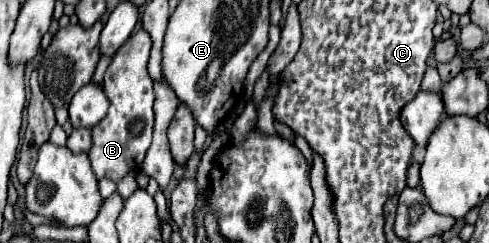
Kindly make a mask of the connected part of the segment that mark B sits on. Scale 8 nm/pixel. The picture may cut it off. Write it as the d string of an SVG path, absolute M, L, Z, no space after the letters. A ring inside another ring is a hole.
M134 32L130 40L126 40L126 44L122 44L122 48L114 54L104 74L104 90L110 98L110 108L100 124L92 128L92 148L88 152L94 174L100 180L108 178L112 182L118 182L126 172L138 170L138 164L142 164L142 156L146 156L146 150L150 148L154 126L154 90L148 76L150 48L152 40L148 32Z

